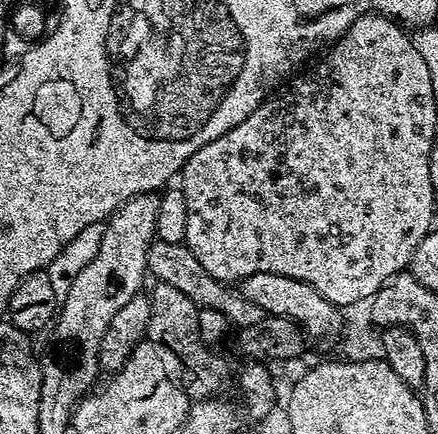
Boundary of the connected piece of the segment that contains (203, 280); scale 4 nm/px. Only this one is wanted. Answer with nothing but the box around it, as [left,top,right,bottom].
[147,243,265,329]

